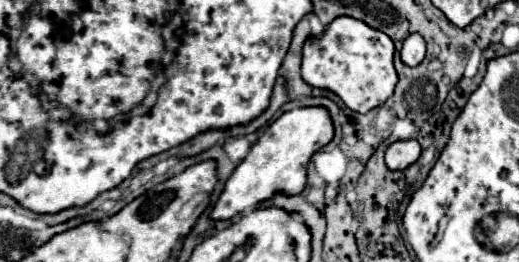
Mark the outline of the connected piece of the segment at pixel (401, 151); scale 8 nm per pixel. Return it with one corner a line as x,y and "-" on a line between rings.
414,139
396,141
386,149
386,165
392,171
402,171
420,157
420,145

